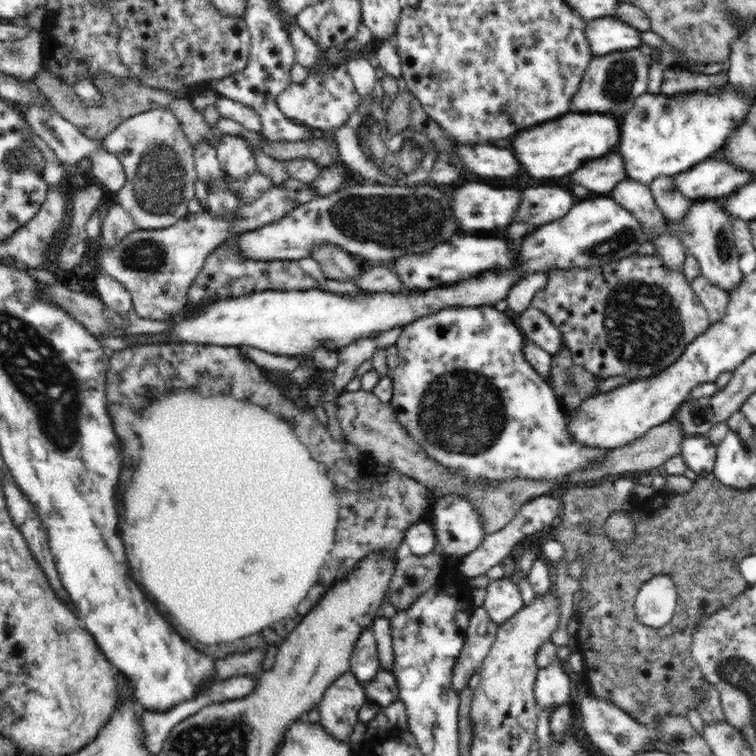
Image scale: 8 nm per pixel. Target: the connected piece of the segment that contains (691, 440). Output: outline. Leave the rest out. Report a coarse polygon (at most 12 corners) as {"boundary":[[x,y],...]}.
{"boundary":[[706,435],[686,437],[682,453],[698,477],[713,472],[717,446]]}

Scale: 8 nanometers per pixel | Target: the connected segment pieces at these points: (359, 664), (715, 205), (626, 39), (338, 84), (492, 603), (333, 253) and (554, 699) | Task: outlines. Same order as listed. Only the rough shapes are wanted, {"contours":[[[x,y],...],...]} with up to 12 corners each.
{"contours":[[[371,628],[357,636],[350,670],[362,686],[381,669]],[[722,198],[689,204],[669,230],[730,294],[743,278]],[[614,16],[589,20],[592,56],[642,44],[640,33]],[[343,66],[290,82],[276,103],[312,130],[333,132],[361,96]],[[513,578],[490,581],[484,610],[498,626],[525,605]],[[333,244],[312,250],[321,277],[353,282],[363,270]],[[560,661],[539,669],[540,709],[567,706],[575,691]]]}

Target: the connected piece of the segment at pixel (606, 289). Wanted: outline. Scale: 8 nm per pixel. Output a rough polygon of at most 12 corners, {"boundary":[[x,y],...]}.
{"boundary":[[634,254],[550,269],[531,305],[605,380],[670,368],[710,319]]}

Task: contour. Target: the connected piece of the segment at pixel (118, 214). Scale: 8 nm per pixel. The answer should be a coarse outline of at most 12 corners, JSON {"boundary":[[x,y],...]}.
{"boundary":[[110,206],[99,240],[112,248],[136,230],[133,218]]}

